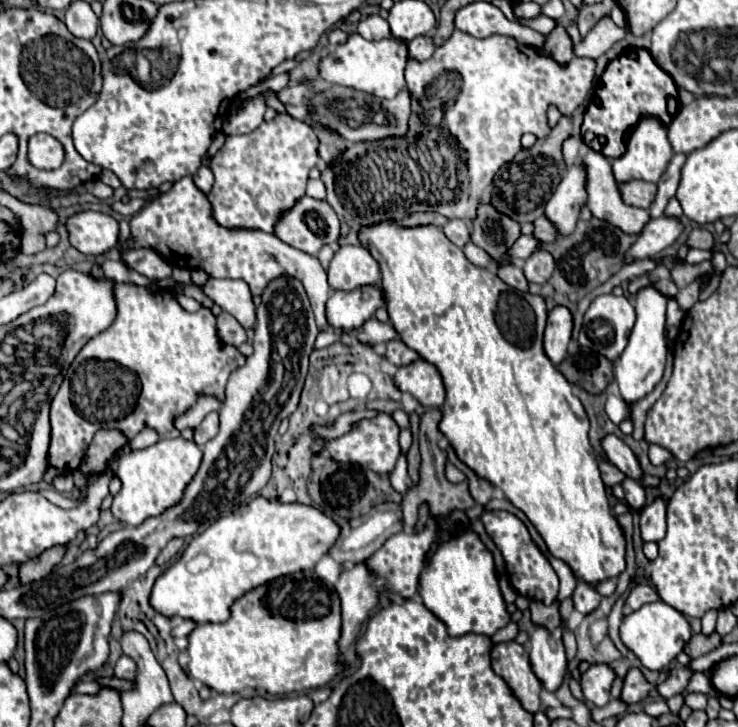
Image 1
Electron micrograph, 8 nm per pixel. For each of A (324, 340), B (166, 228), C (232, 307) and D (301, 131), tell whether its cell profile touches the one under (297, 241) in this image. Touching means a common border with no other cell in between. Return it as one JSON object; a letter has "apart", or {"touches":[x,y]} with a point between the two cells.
{"A":"apart","B":{"touches":[293,246]},"C":"apart","D":{"touches":[286,213]}}

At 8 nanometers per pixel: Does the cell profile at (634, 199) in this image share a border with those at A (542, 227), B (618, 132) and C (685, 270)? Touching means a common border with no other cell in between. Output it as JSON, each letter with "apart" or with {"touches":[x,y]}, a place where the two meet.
{"A":"apart","B":"apart","C":"apart"}

